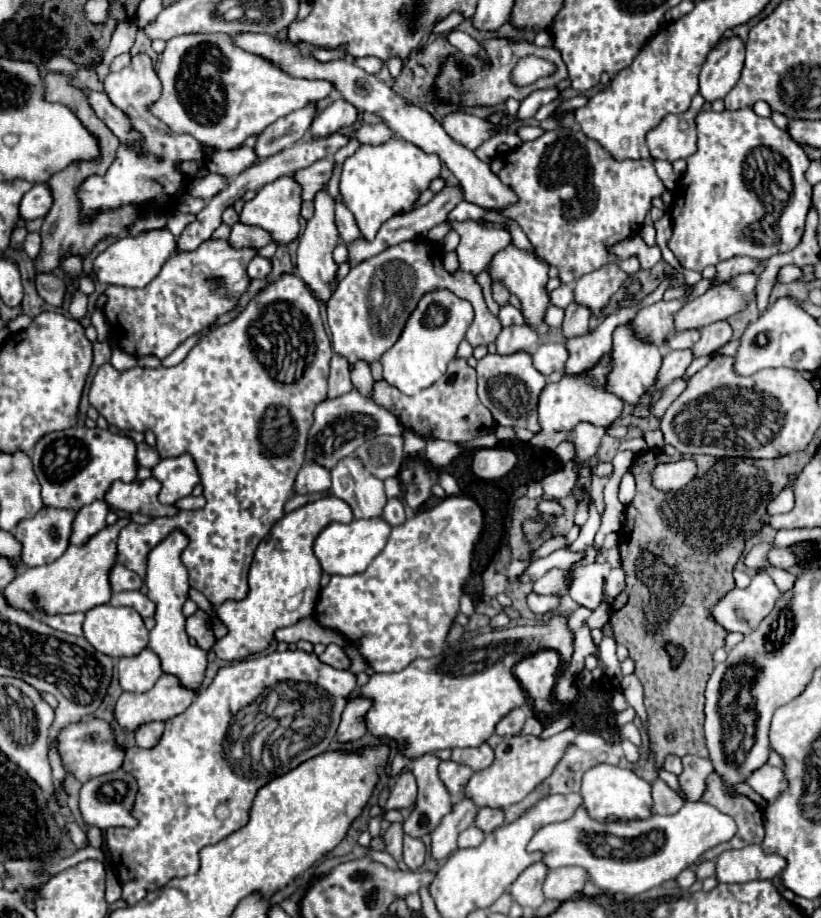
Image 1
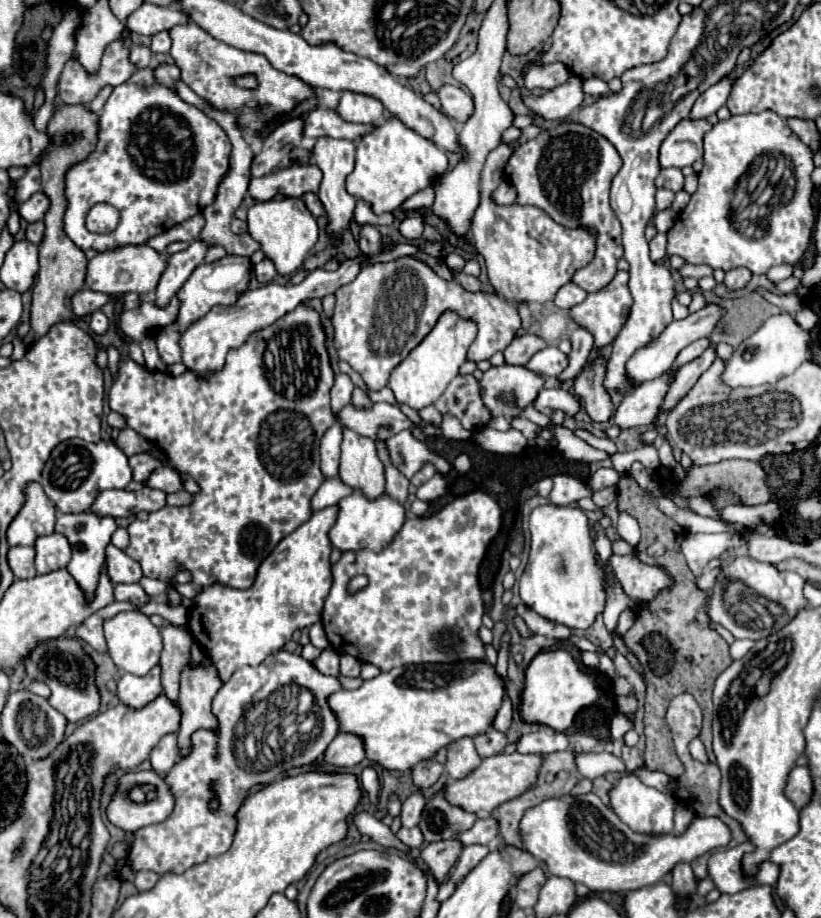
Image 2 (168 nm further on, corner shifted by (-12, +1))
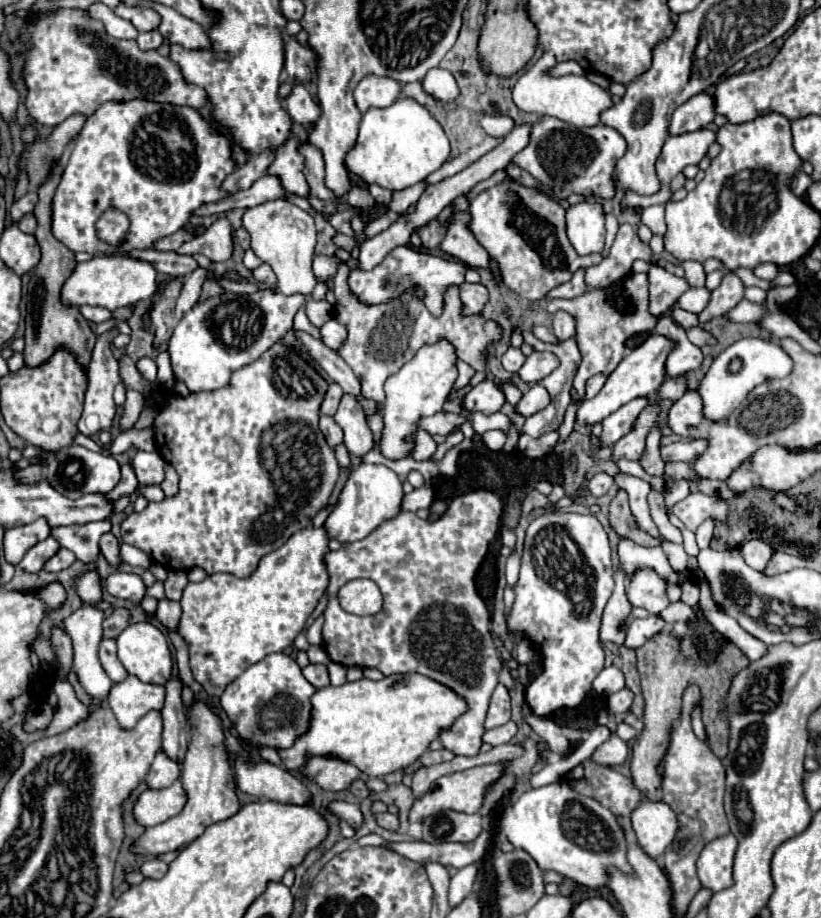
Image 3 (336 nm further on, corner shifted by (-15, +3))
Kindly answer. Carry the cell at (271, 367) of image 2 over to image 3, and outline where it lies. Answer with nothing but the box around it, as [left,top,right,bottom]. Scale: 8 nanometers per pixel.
[121,342,339,578]

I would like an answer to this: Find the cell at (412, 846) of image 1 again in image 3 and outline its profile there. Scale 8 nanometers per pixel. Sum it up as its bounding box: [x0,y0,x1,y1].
[375,812,399,832]

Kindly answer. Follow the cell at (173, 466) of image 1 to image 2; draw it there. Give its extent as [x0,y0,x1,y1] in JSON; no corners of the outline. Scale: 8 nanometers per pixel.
[146,466,182,494]

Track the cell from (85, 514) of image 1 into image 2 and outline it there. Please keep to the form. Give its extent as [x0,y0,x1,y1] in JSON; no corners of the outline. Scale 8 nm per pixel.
[54,514,116,602]

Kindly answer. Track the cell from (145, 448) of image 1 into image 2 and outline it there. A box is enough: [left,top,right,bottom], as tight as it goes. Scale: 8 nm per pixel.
[128,454,158,482]

